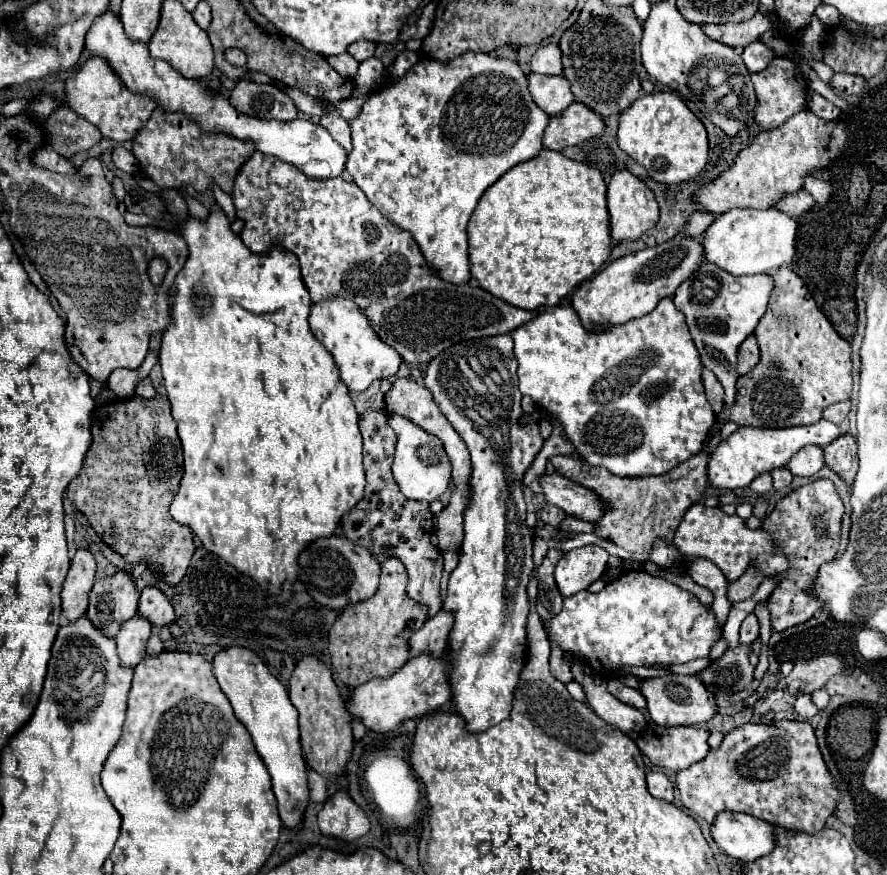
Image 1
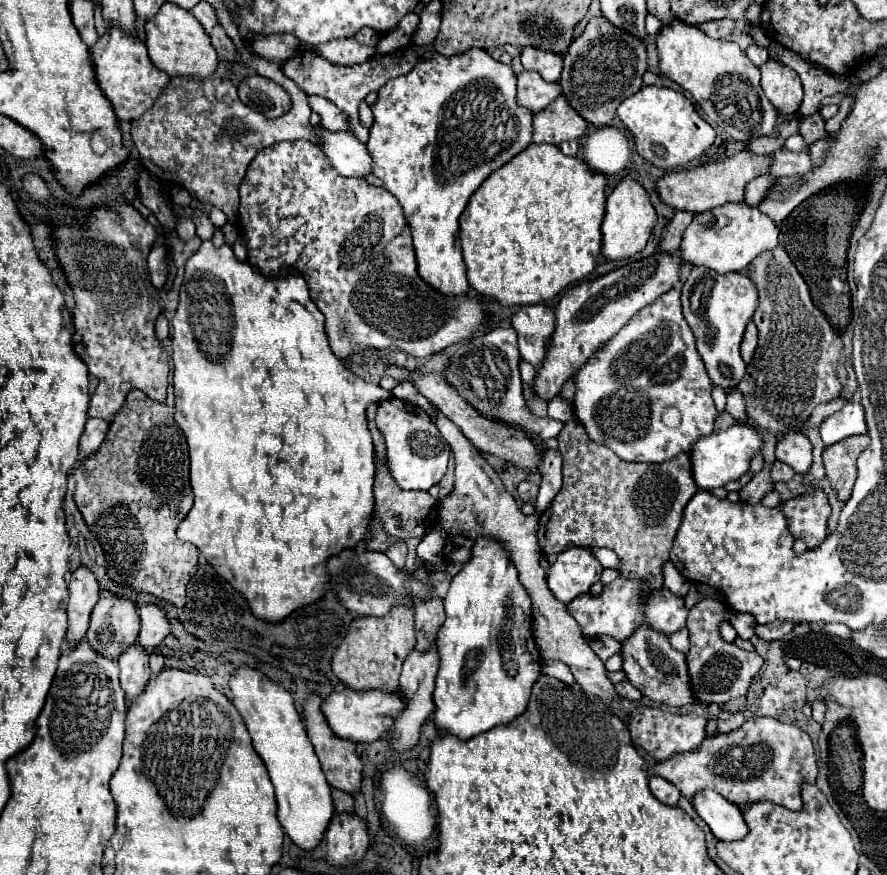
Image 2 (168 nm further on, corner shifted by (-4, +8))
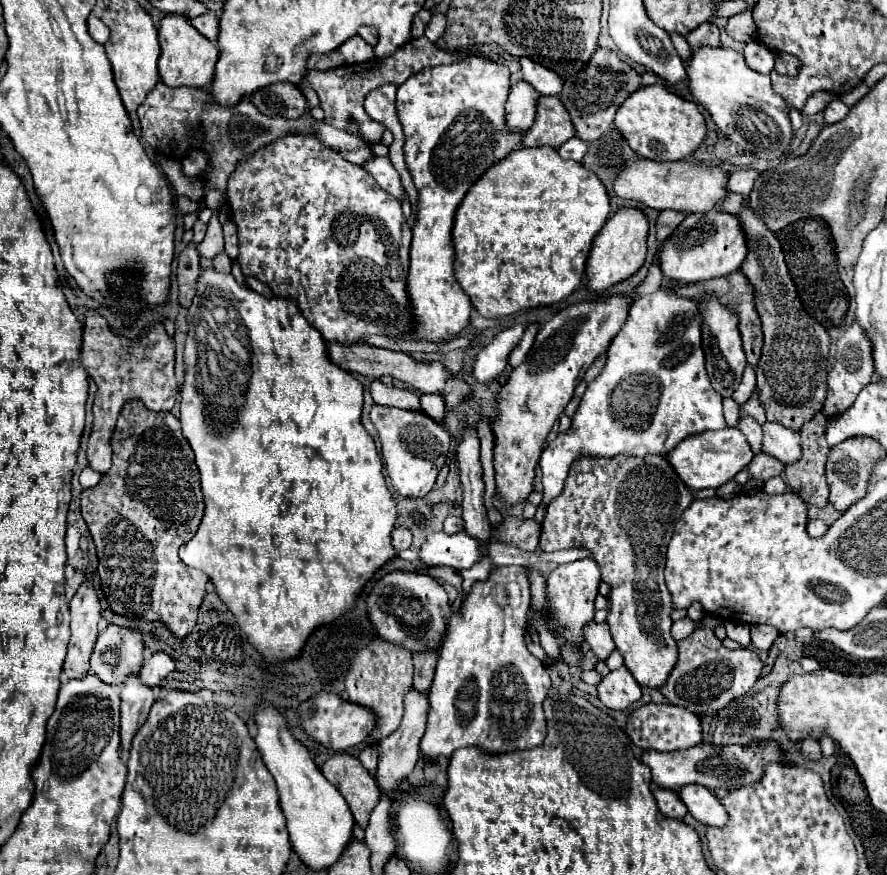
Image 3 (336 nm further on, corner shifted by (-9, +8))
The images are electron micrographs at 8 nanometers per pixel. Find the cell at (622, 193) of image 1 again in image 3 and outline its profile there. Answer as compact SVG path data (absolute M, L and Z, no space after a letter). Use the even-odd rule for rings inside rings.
M620 208L614 216L610 216L604 228L594 238L588 256L588 266L586 266L588 288L594 292L602 292L608 286L632 276L646 260L648 230L650 230L650 218L640 208Z

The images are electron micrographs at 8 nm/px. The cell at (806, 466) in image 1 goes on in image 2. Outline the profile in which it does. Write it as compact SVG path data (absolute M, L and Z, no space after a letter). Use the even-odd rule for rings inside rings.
M787 432L777 440L775 458L787 462L797 474L805 474L811 466L811 442L801 432Z

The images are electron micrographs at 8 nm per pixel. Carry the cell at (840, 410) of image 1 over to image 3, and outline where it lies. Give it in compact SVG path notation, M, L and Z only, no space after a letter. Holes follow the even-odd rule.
M820 410L814 414L812 420L808 420L800 434L802 434L802 458L794 464L788 464L786 470L784 470L784 476L786 476L786 482L788 486L804 500L804 502L810 502L814 506L826 506L828 502L828 484L826 484L826 458L830 454L830 448L826 444L826 436L824 436L824 430L826 430L826 424L828 424L828 416Z

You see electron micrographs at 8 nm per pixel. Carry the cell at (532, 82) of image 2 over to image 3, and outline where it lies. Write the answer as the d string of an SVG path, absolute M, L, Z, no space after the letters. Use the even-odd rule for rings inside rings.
M516 82L510 90L508 102L506 102L506 122L512 130L520 130L526 132L534 118L536 118L536 98L540 98L536 94L536 90L532 90L532 86L526 86L528 82Z

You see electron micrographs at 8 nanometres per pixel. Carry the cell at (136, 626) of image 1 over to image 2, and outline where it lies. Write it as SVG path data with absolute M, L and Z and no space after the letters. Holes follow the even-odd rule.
M135 644L135 646L131 646L131 650L123 652L117 662L119 662L119 670L121 670L119 682L125 692L127 704L131 704L145 690L145 686L151 678L149 656L139 644Z

